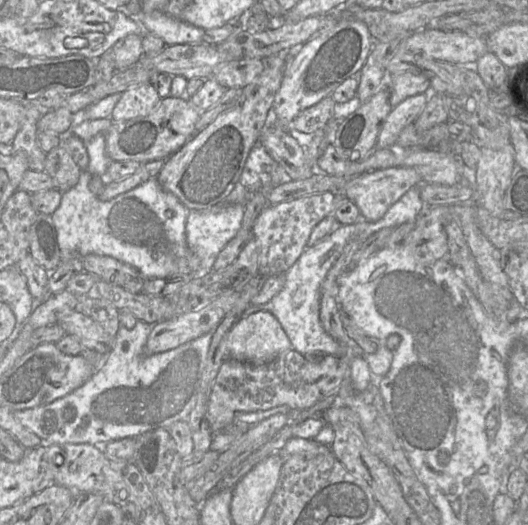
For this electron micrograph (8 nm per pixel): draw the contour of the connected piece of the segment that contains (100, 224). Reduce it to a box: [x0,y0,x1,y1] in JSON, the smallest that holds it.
[51,171,188,279]

